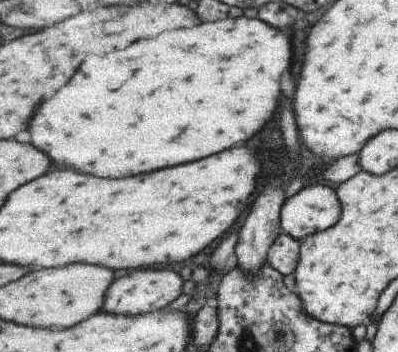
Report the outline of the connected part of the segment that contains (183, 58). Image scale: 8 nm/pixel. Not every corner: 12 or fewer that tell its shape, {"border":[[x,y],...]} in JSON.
{"border":[[244,16],[106,57],[30,143],[108,179],[272,119],[290,39]]}

